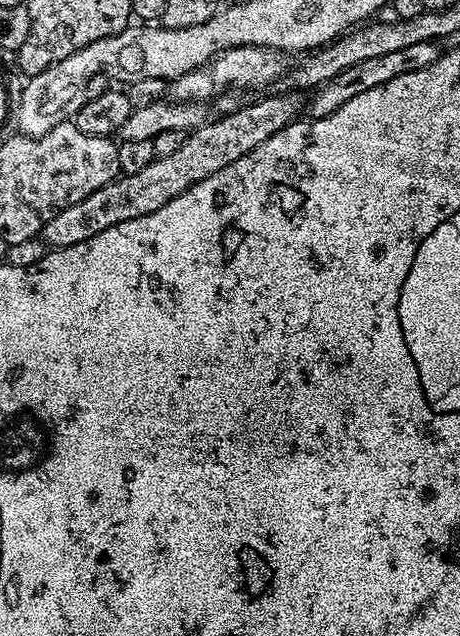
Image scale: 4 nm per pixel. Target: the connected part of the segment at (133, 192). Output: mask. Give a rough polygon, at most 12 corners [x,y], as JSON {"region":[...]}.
{"region":[[300,91],[234,107],[139,174],[59,210],[40,239],[143,218],[302,115]]}

